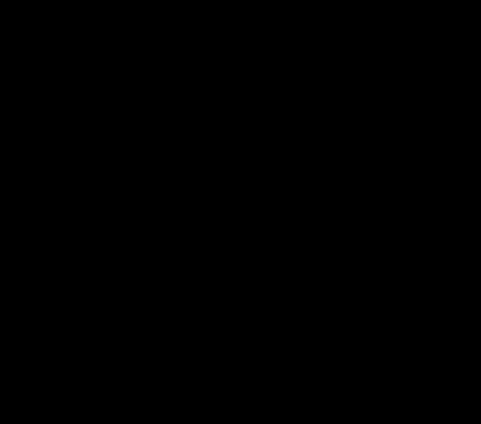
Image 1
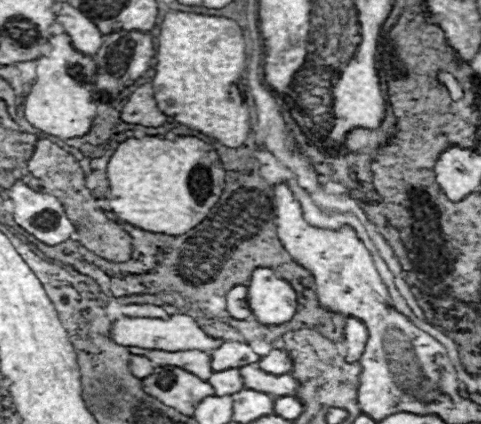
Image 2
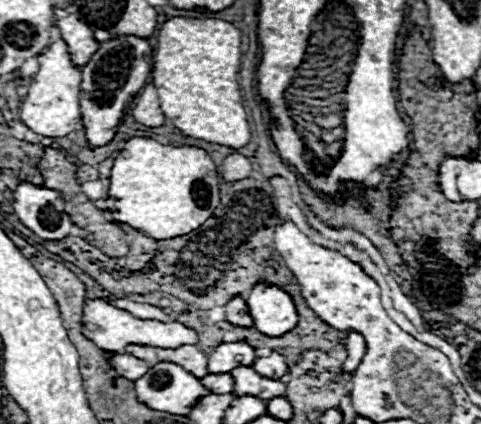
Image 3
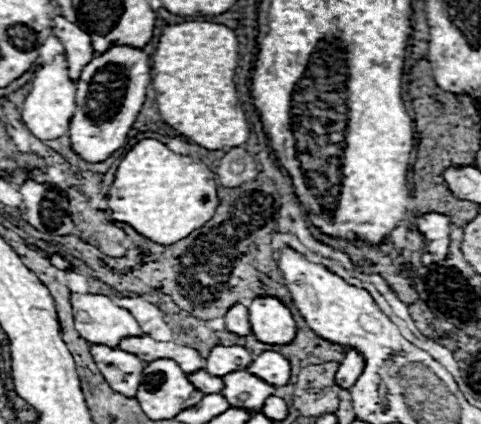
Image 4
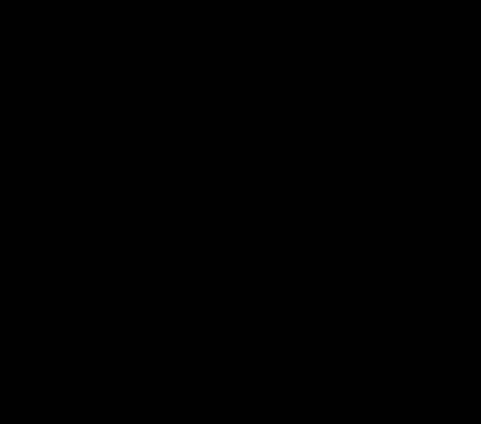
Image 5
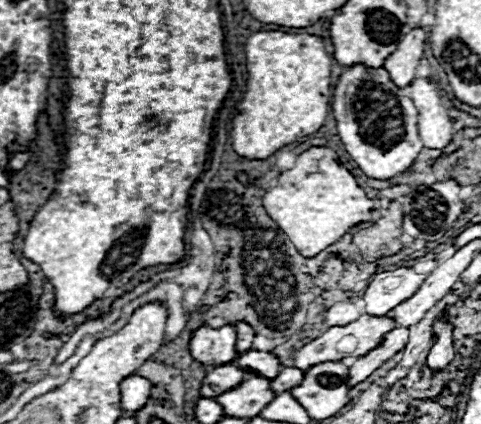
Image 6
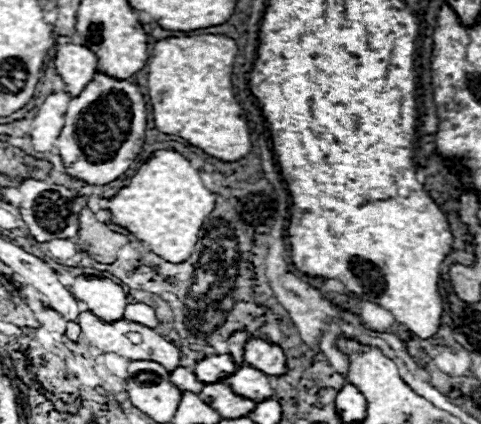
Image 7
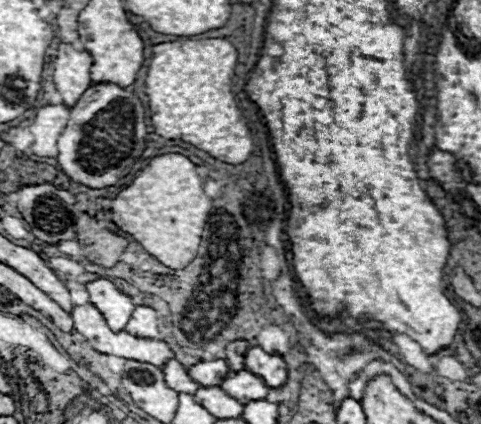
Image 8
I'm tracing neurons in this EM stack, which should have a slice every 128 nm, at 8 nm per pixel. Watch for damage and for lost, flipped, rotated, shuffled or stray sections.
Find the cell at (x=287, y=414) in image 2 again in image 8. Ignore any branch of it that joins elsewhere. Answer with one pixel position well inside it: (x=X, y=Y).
(x=263, y=415)

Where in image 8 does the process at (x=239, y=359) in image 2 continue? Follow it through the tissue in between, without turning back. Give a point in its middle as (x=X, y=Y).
(x=207, y=373)

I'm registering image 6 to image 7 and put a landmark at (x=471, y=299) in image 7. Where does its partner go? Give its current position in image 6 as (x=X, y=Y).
(x=9, y=299)

